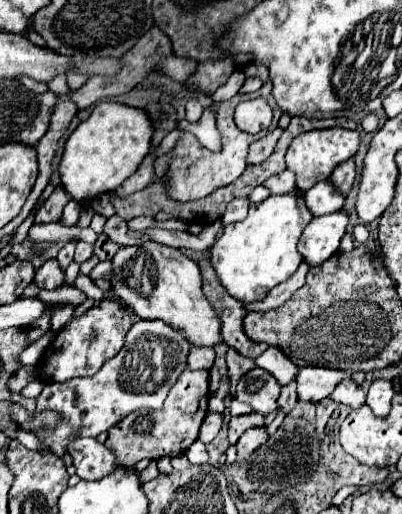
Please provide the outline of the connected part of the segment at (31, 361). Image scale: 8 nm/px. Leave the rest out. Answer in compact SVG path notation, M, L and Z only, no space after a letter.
M49 331L45 336L41 337L37 342L29 345L19 356L19 363L21 366L36 366L41 359L43 352L51 344L56 332Z

